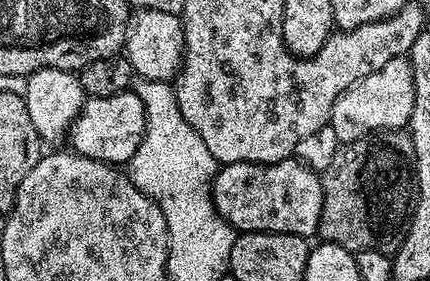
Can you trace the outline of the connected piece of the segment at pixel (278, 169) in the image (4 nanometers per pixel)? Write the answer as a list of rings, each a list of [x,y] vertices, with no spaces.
[[[292,157],[279,163],[225,163],[216,170],[211,196],[219,216],[236,232],[272,231],[311,237],[319,230],[323,180]]]

